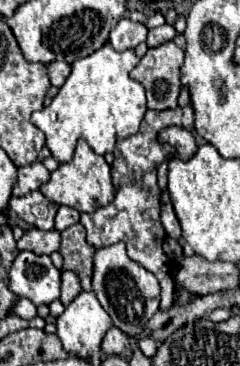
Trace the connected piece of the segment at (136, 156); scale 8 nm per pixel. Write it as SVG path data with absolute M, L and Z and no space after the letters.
M178 106L174 110L148 110L140 130L124 138L116 144L114 148L114 162L112 162L112 180L116 184L116 198L106 206L98 208L94 214L82 214L80 222L86 228L86 242L92 244L94 248L106 248L116 242L124 242L128 256L142 264L146 270L150 270L160 286L160 310L168 310L172 306L172 292L174 292L174 282L170 278L170 268L168 268L168 258L162 250L162 242L166 238L166 232L160 224L160 188L156 182L156 168L170 158L174 152L168 144L156 142L156 134L160 128L166 126L184 126L192 128L194 126L194 110L192 106Z

